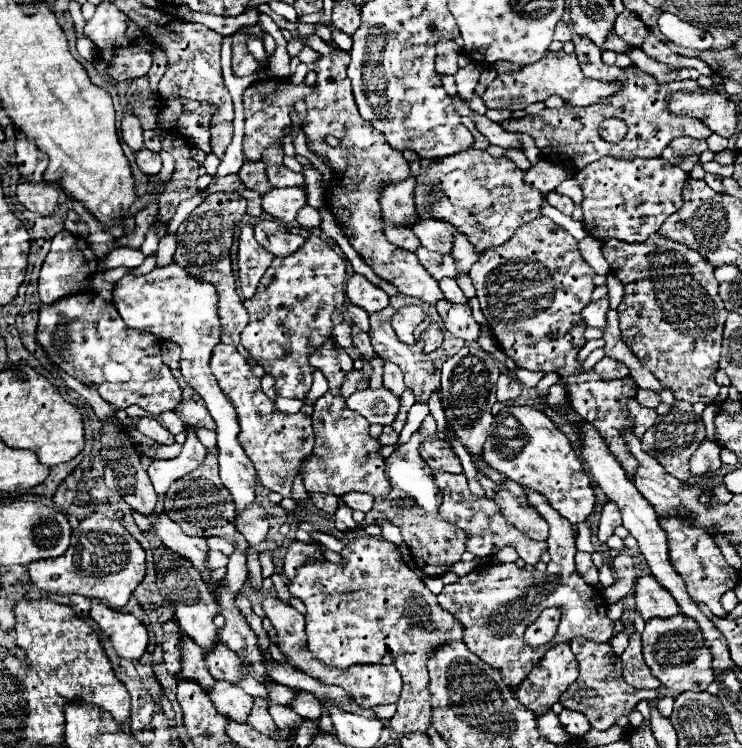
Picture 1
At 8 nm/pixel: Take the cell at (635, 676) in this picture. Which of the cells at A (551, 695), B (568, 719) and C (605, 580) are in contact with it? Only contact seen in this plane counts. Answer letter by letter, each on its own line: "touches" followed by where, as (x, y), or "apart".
A: apart
B: apart
C: apart

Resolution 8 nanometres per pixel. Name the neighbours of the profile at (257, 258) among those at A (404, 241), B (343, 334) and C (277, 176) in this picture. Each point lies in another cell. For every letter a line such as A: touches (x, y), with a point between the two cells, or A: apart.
A: apart
B: apart
C: apart

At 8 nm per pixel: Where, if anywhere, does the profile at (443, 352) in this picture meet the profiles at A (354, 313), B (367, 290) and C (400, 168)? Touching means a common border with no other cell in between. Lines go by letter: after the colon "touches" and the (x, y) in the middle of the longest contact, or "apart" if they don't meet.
A: touches (369, 323)
B: touches (381, 310)
C: touches (416, 298)

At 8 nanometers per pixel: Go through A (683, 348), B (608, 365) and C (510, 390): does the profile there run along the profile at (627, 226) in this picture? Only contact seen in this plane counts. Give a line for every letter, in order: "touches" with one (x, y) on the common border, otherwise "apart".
A: touches (629, 242)
B: apart
C: apart

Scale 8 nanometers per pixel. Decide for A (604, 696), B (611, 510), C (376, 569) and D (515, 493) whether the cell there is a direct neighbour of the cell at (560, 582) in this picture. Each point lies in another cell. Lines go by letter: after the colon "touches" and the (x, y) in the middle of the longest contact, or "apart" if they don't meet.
A: touches (589, 639)
B: apart
C: touches (452, 614)
D: touches (534, 507)

